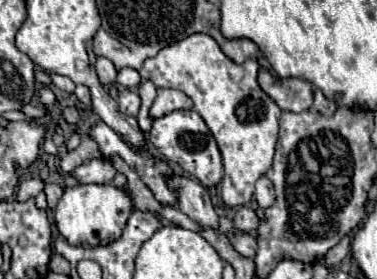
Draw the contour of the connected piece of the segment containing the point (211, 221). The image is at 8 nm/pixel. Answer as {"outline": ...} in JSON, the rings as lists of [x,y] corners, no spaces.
{"outline":[[[178,176],[174,178],[174,190],[178,190],[178,208],[186,216],[190,216],[200,228],[214,228],[218,232],[218,214],[200,182]]]}

